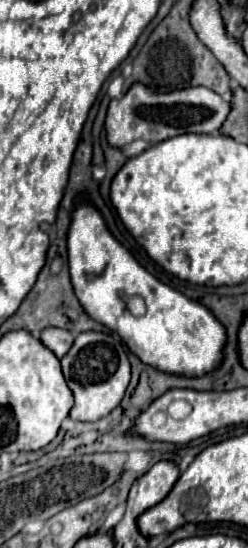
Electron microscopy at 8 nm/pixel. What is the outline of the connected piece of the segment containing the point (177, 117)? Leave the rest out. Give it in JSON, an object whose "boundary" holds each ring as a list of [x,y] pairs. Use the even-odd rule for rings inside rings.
{"boundary":[[[133,84],[121,100],[111,100],[105,118],[105,128],[107,128],[109,144],[121,148],[137,138],[149,142],[155,140],[161,142],[187,132],[213,134],[221,128],[227,114],[229,114],[229,102],[209,88],[199,86],[199,88],[175,90],[171,94],[153,94],[147,86]]]}

